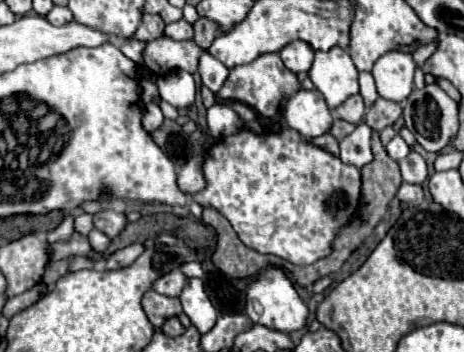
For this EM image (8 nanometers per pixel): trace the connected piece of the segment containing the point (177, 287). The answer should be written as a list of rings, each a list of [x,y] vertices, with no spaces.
[[[171,270],[153,282],[153,290],[165,296],[179,296],[183,286],[185,286],[185,274],[181,274],[181,270]]]

